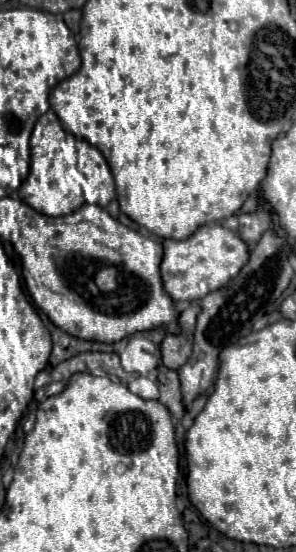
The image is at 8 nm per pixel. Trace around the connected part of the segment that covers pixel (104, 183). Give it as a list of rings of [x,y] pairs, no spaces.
[[[54,111],[44,113],[36,121],[30,137],[30,155],[30,175],[22,182],[18,194],[22,201],[38,213],[60,217],[70,215],[84,203],[106,207],[116,195],[114,177],[102,153],[87,141],[70,135]]]

